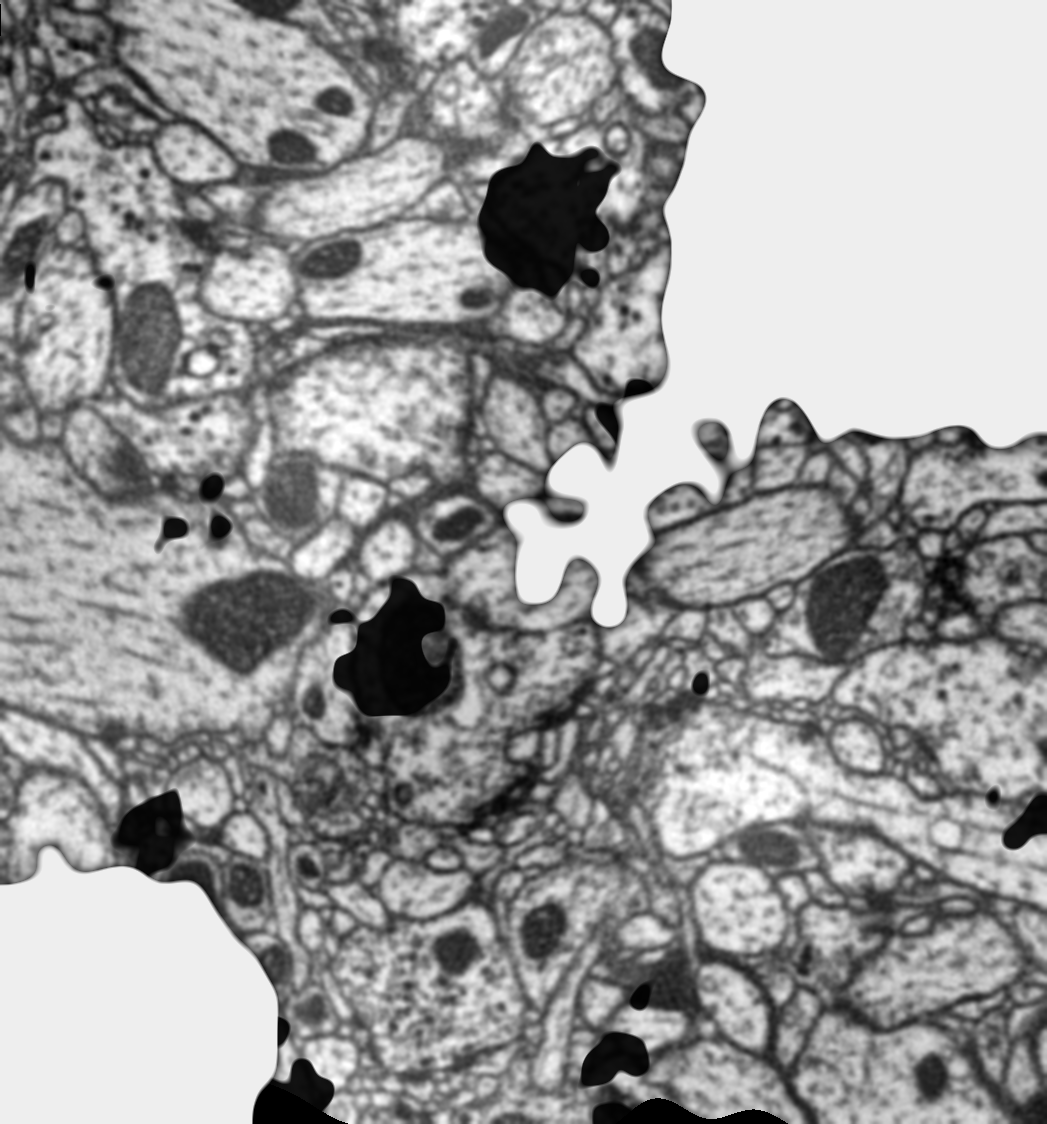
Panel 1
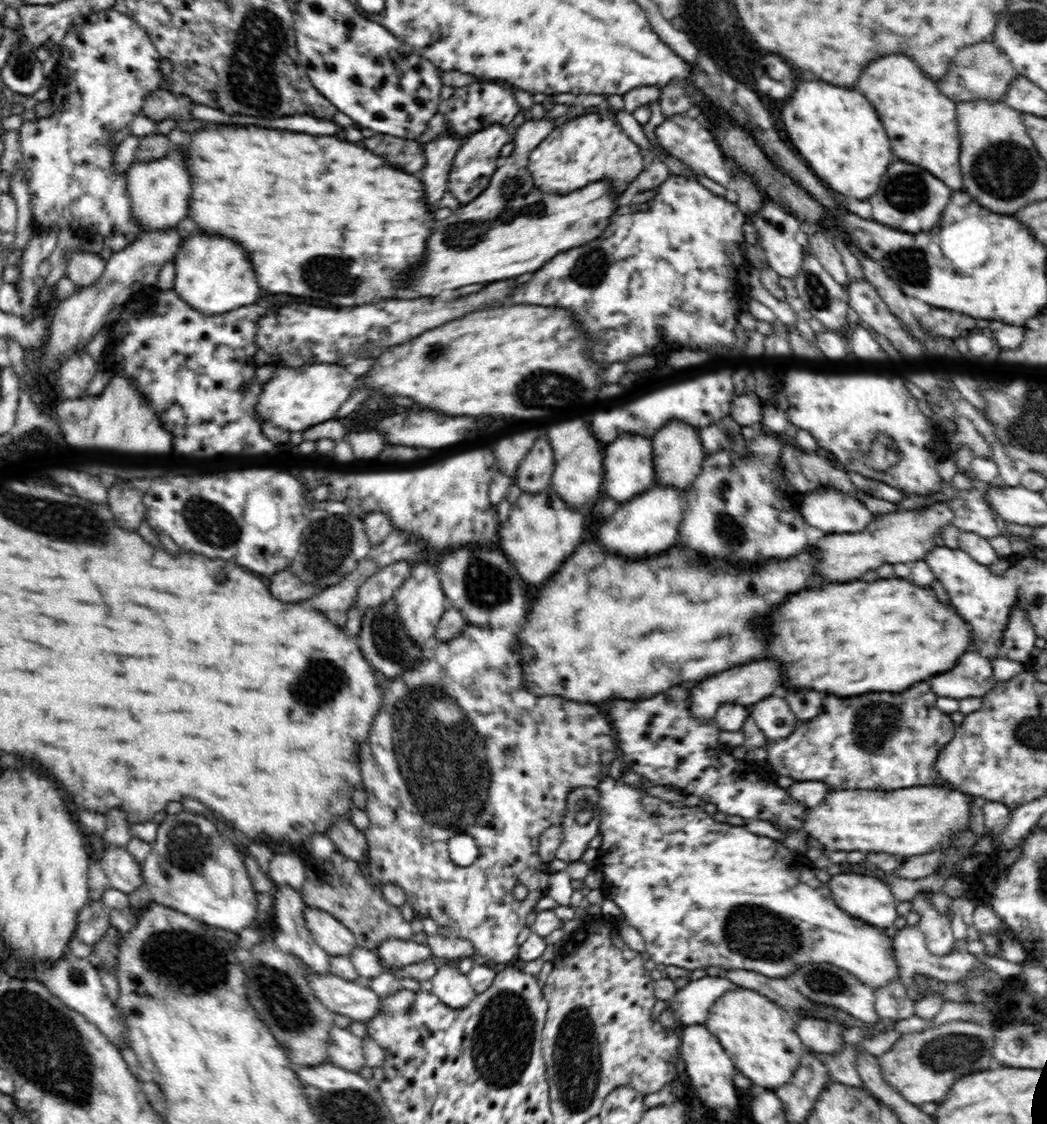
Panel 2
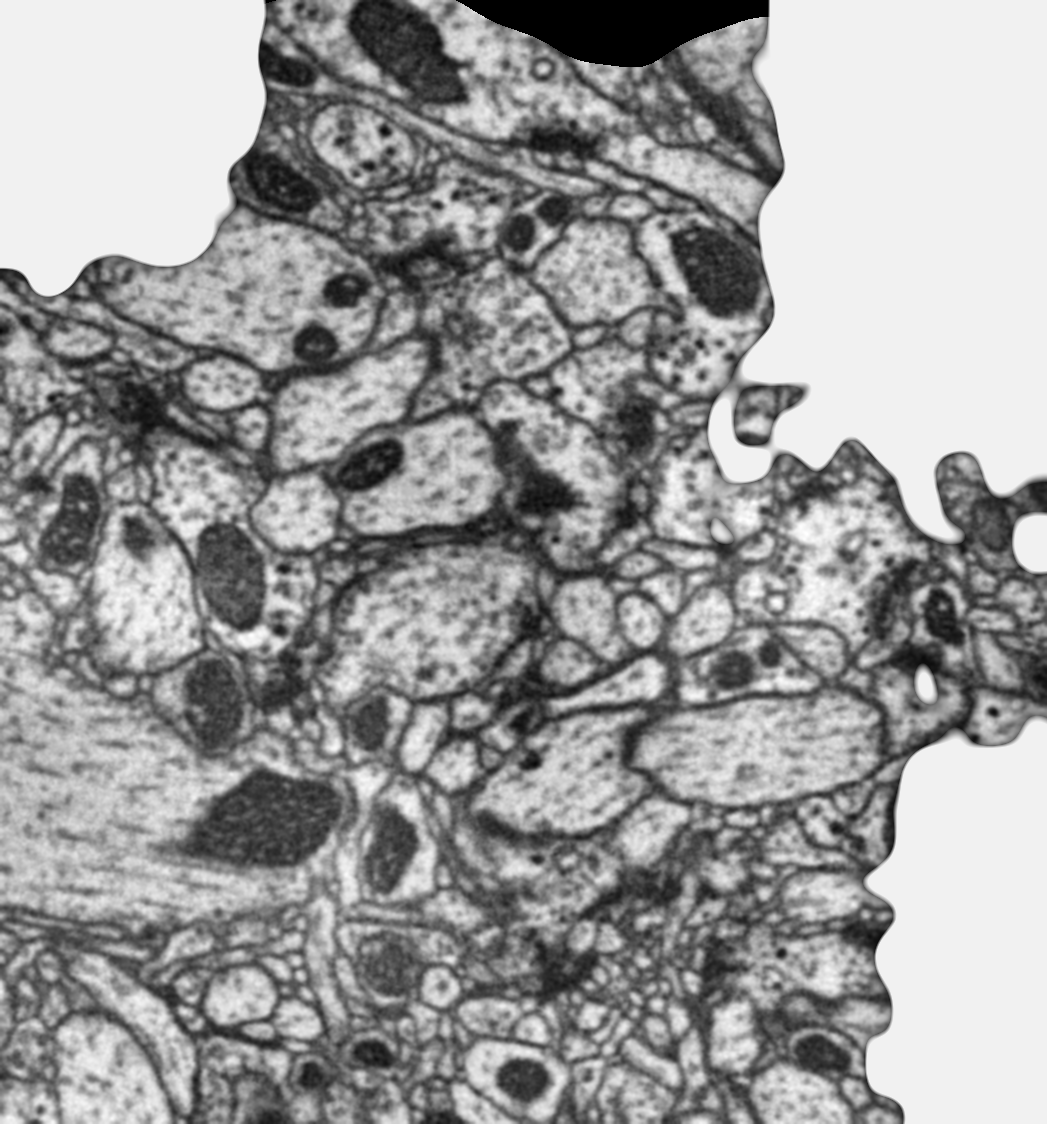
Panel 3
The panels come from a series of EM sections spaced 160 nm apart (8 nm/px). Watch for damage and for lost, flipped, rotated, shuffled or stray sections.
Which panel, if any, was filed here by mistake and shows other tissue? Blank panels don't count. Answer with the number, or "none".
none

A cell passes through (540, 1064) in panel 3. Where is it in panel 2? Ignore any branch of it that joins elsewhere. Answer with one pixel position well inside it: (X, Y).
(449, 985)

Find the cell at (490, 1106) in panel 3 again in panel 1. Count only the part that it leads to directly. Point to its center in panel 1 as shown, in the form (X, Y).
(353, 897)

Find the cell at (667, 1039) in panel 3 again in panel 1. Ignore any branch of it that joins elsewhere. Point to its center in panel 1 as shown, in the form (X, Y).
(570, 799)

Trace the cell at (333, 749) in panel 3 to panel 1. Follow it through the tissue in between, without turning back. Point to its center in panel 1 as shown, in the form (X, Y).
(256, 464)

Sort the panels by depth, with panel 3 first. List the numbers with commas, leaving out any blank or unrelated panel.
3, 1, 2

